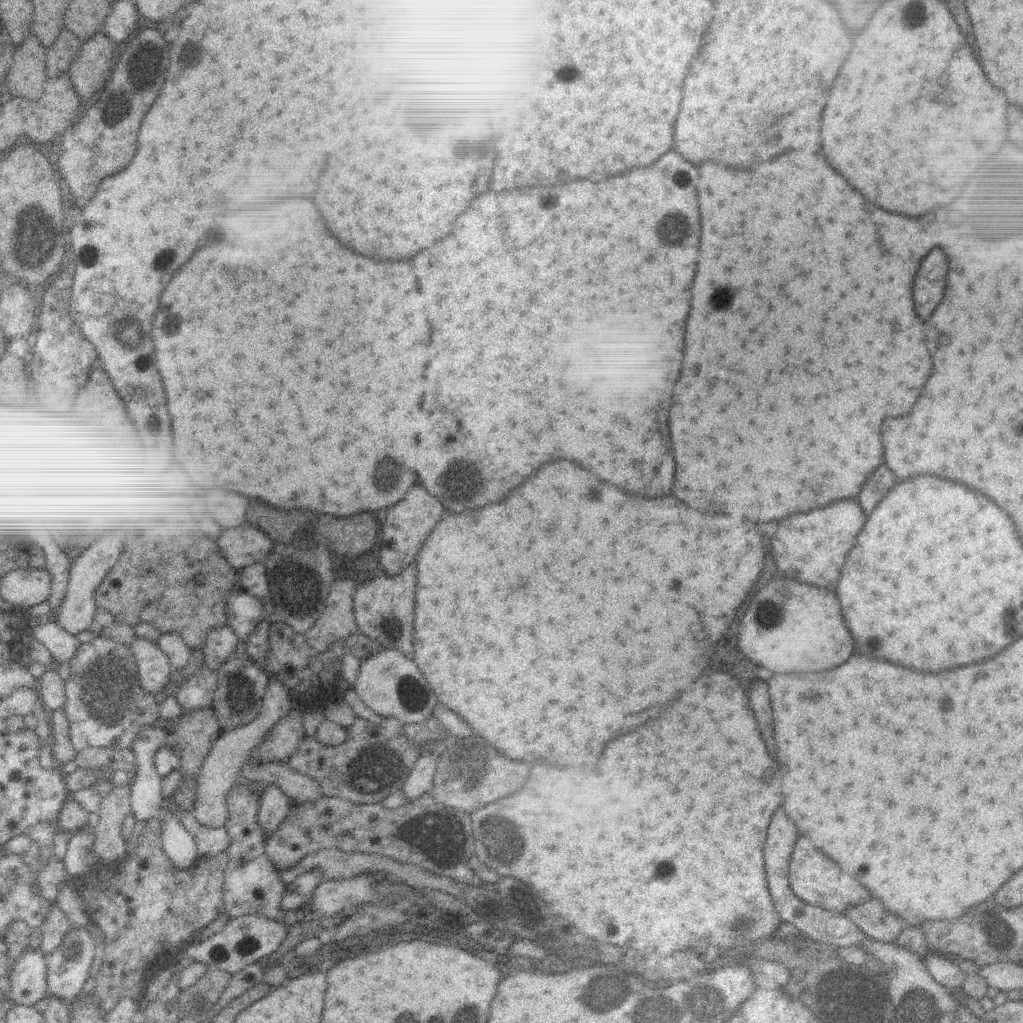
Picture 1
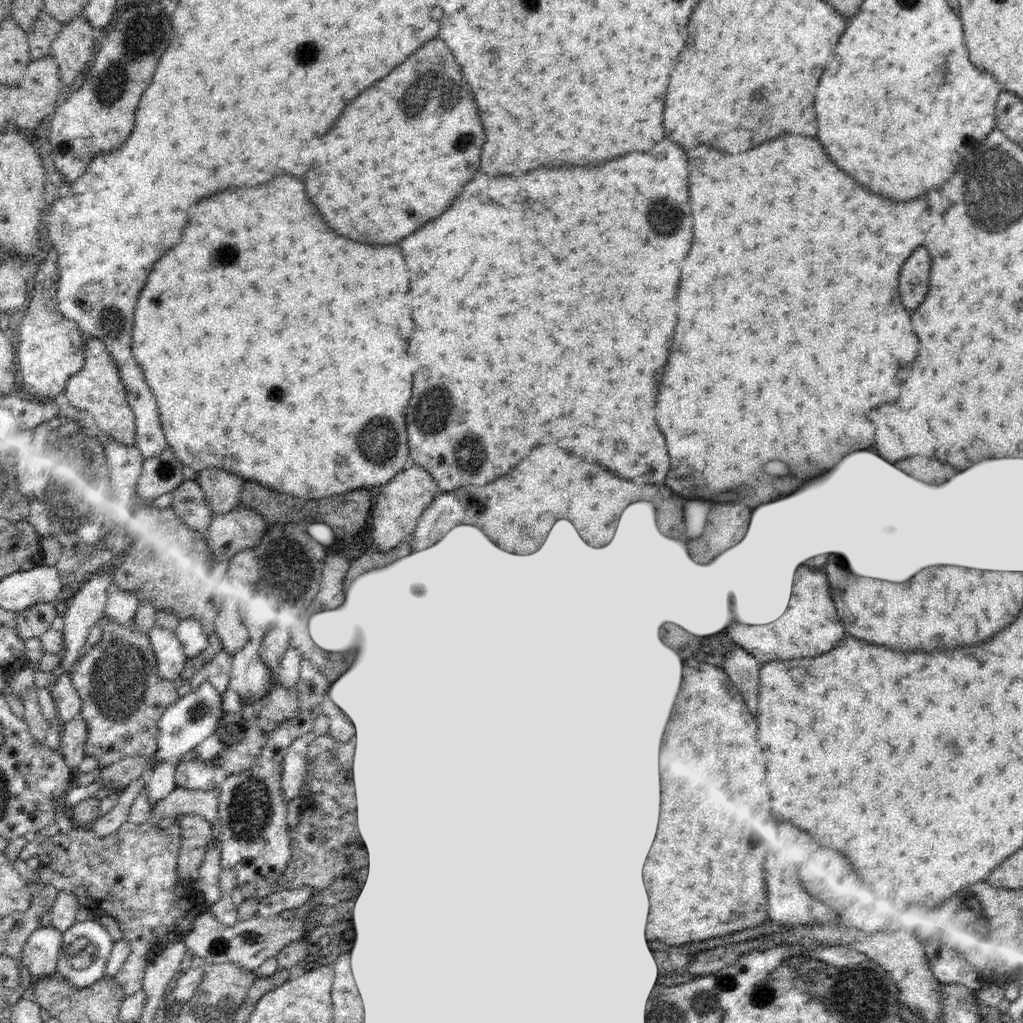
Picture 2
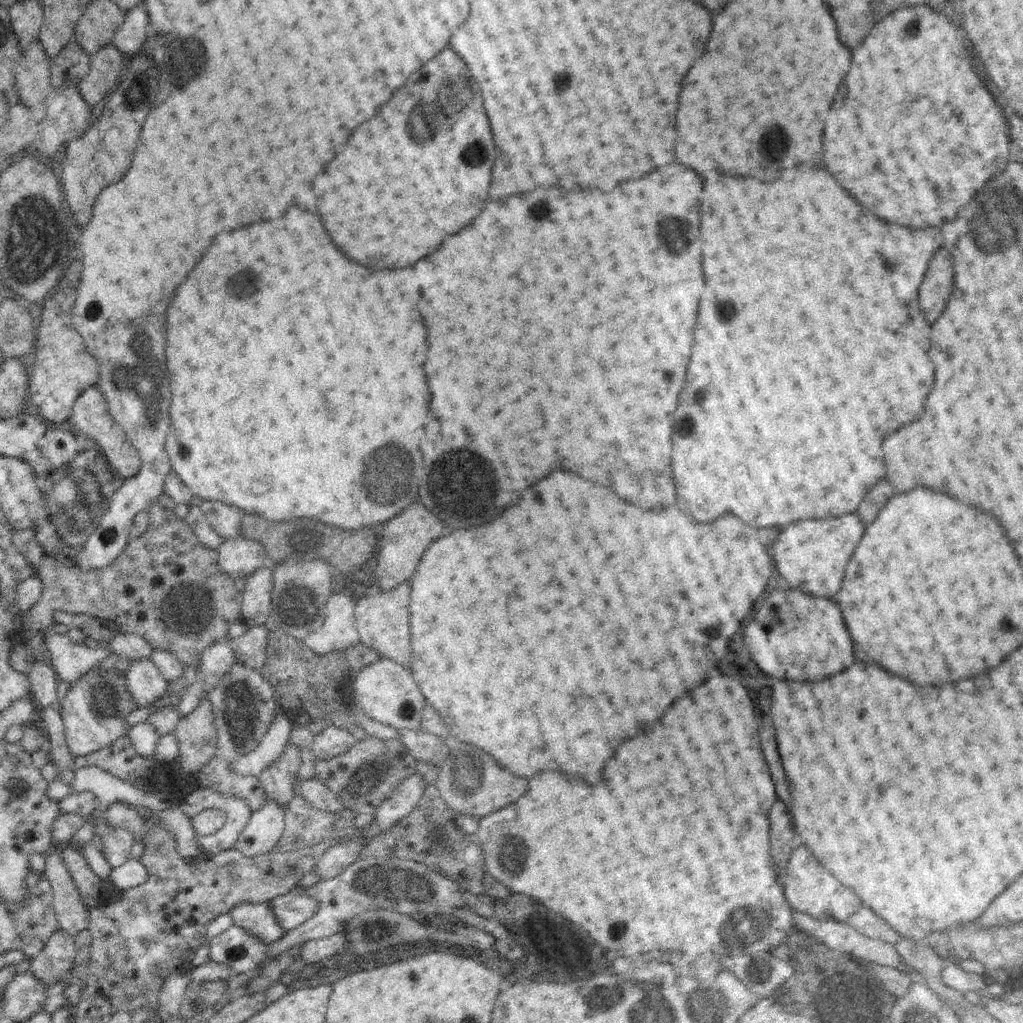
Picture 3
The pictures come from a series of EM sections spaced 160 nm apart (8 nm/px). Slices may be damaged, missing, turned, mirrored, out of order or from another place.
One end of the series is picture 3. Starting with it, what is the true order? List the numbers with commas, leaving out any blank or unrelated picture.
3, 1, 2

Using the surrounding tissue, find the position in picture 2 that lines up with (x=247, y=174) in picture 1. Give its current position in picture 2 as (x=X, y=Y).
(x=238, y=170)

